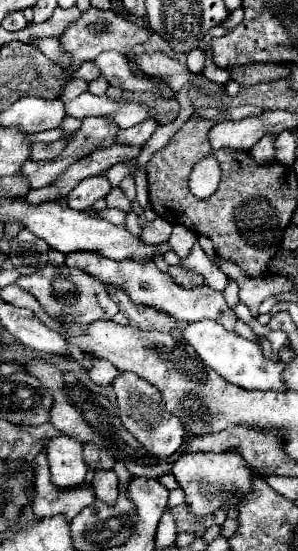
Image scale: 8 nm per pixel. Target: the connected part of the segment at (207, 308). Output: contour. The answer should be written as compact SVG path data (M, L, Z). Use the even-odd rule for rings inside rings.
M71 253L65 257L69 267L77 267L81 271L85 271L87 275L95 277L97 281L105 283L105 285L119 285L125 289L125 293L131 297L131 301L135 305L145 305L145 307L153 307L161 313L167 313L171 317L175 317L177 321L201 321L201 319L213 319L217 323L221 323L223 327L227 327L229 331L235 329L235 313L227 307L223 293L211 289L211 287L195 287L195 289L185 289L181 285L177 285L167 273L161 273L157 269L155 263L151 265L135 265L135 261L111 261L105 257L99 257L97 253Z

